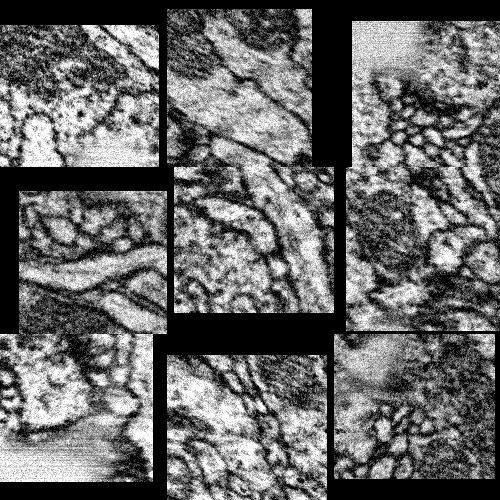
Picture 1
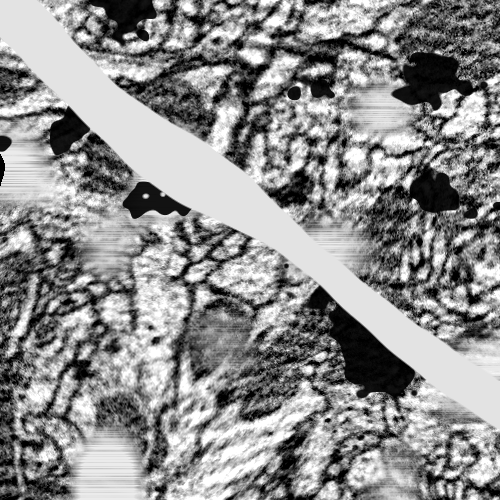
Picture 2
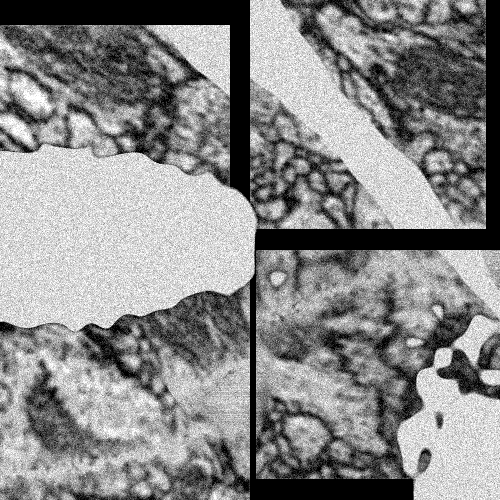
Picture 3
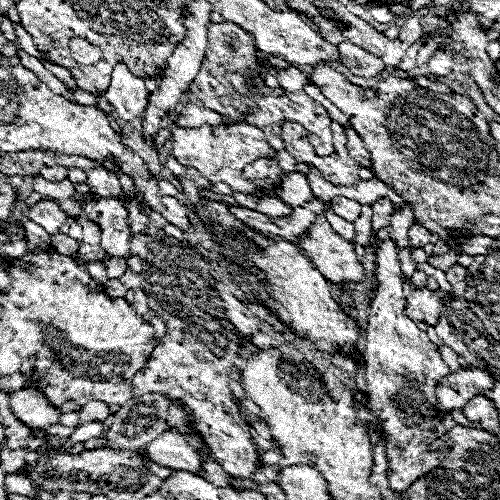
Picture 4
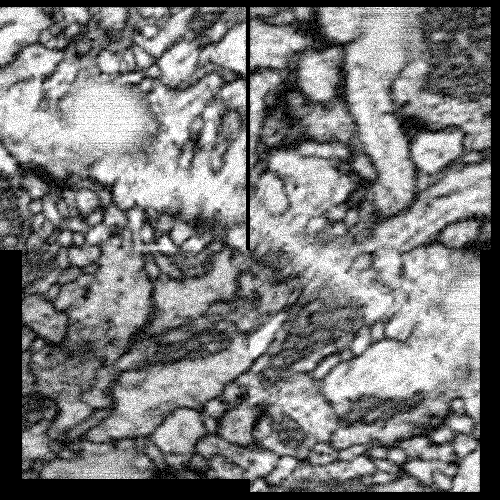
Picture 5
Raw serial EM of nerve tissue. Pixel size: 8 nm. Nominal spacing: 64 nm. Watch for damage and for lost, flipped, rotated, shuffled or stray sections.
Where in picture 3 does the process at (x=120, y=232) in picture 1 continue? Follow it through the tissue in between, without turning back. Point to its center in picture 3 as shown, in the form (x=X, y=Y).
(x=466, y=6)

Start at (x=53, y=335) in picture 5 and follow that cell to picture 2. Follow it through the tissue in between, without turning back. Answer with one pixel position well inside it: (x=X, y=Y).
(x=70, y=441)

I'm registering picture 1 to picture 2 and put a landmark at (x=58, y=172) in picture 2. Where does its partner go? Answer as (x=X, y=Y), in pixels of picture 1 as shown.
(x=490, y=30)

